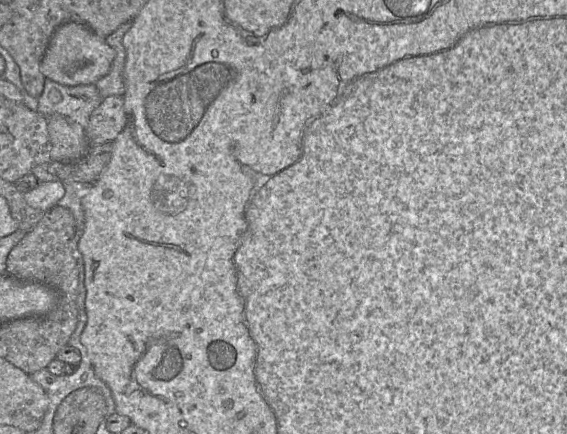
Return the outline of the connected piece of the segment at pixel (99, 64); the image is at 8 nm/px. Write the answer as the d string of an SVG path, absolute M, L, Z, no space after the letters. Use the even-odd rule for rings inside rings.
M68 22L55 30L40 63L40 71L46 78L61 85L91 85L109 73L114 59L115 50L104 38L83 24Z

